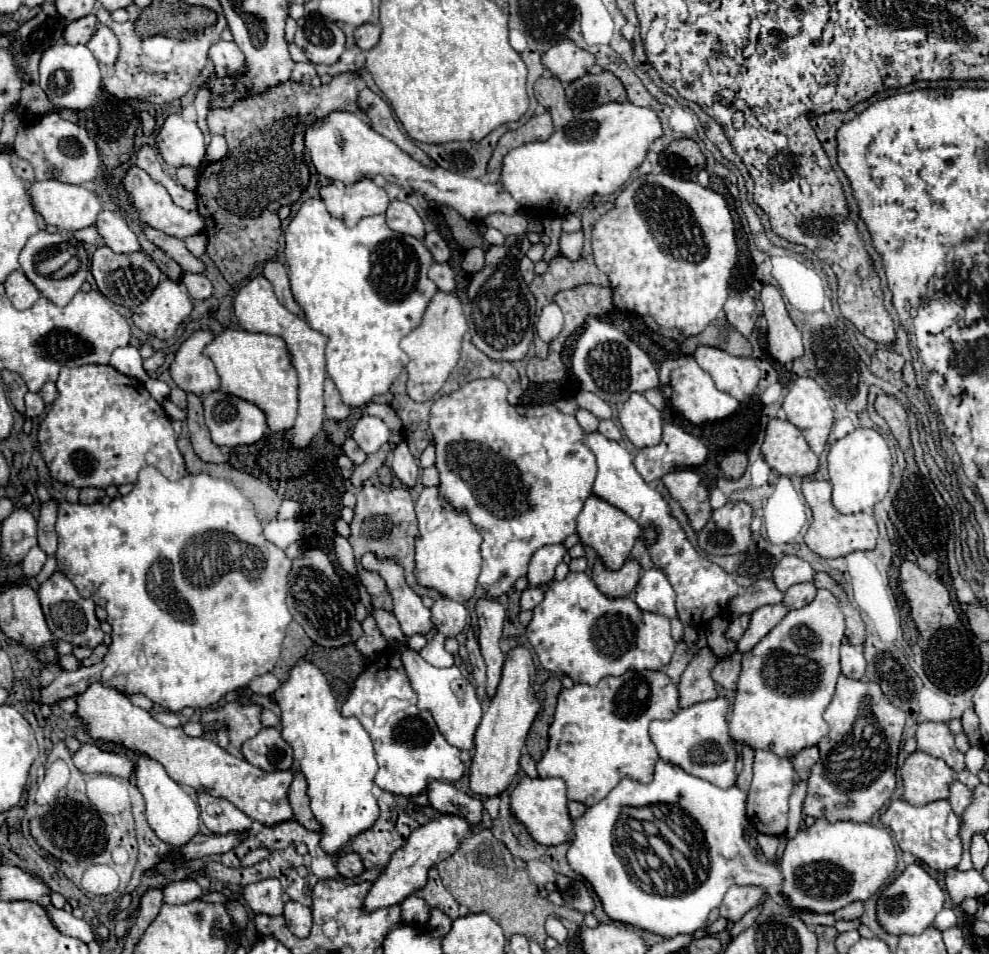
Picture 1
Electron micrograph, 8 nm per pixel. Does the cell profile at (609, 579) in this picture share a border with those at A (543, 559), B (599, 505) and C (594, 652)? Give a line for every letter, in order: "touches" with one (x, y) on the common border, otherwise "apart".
A: apart
B: touches (609, 568)
C: touches (605, 594)

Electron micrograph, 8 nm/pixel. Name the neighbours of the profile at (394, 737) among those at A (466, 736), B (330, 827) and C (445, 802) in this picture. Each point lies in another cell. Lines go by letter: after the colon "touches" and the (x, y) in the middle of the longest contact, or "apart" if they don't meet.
A: touches (417, 701)
B: touches (369, 737)
C: touches (438, 780)

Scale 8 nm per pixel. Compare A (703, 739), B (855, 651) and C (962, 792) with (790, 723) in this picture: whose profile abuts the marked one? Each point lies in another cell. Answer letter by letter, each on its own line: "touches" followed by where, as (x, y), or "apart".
A: touches (727, 727)
B: touches (839, 656)
C: apart

